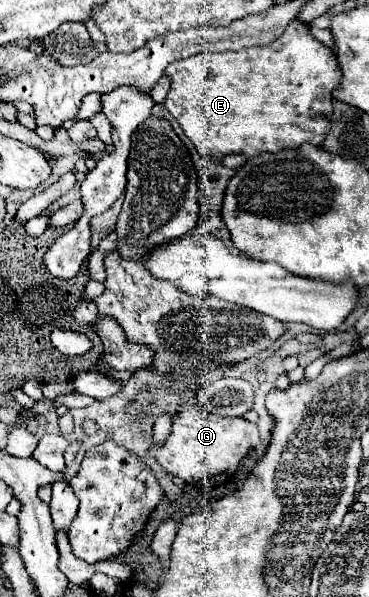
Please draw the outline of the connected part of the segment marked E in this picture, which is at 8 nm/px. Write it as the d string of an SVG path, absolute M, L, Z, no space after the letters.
M291 22L287 30L267 46L245 48L237 52L209 54L201 52L185 60L171 62L165 70L171 76L171 90L163 102L165 110L179 122L185 136L195 144L203 156L223 158L229 154L241 154L245 158L261 152L277 152L283 148L297 148L305 142L321 146L329 132L331 118L331 92L341 82L341 72L335 62L335 54L325 44L317 42L309 26L303 22Z

